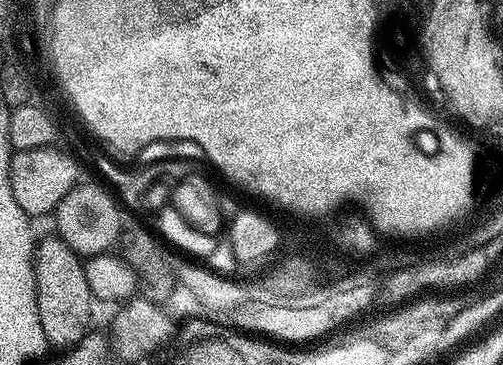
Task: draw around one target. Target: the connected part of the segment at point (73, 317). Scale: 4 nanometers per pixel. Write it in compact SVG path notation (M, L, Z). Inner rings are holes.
M51 236L36 243L33 252L33 276L37 285L39 324L43 324L43 336L50 347L68 348L84 338L89 326L89 313L95 307L95 299L87 284L85 262L64 240Z

